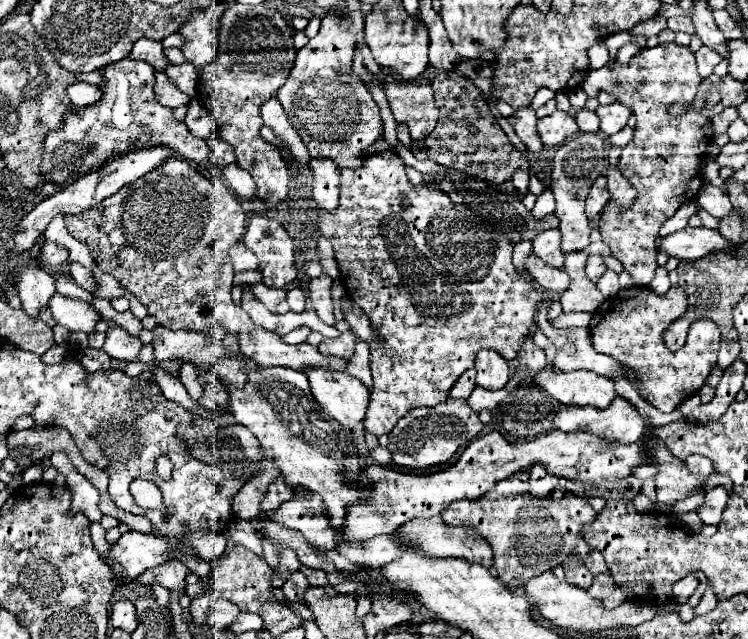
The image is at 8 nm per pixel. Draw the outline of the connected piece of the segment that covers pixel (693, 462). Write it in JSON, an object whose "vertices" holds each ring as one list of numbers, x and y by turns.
{"vertices":[[690,455,688,461,686,461,688,469,694,473,694,475,702,475,702,477,708,477,710,473,714,473,714,467,712,467,712,461,706,459,706,457,700,457,700,455]]}

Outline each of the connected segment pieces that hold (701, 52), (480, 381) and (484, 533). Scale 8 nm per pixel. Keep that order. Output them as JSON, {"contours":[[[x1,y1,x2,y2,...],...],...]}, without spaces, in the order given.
{"contours":[[[705,45,694,53,694,57,696,57,696,65,698,65,698,71,702,77,708,77,714,71,714,67,722,61,722,57,716,51,712,51]],[[480,349,476,355,476,385,488,391,502,389,510,379,510,367,494,349]],[[520,471,514,473,512,477,498,481,494,489,490,489,484,497,474,499,474,501,456,501,448,505,442,513,442,521,448,525,462,525,462,527,472,527,478,537,482,537,490,547,492,547,492,557,494,557,494,573,504,585,516,583,526,583,534,575,542,575,544,571,552,571,558,564,562,564,564,555,579,555,582,557,586,567,593,576,601,573,609,573,602,553,598,549,588,547,588,544,582,537,584,525,590,525,594,521,594,509,590,507,588,499,580,499,572,493,566,493,560,501,544,501,538,497,532,497,528,491,528,473]]]}

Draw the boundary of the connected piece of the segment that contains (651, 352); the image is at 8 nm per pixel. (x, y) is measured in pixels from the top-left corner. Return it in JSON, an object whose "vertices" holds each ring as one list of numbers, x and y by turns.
{"vertices":[[680,285,670,287,664,295,654,293,650,287,628,287,628,289,618,291,614,297,606,299,592,313,590,327,588,327,594,349,598,353,606,353,610,357,616,357,616,361,620,363,620,369,632,369,632,373,636,373,636,377,640,377,640,389,638,389,640,397,644,401,648,401,650,405,654,405,656,409,660,409,662,413,674,411,676,405,680,405,680,401,684,401,684,397,690,397,692,393,698,393,702,389,702,385,706,383,706,377,710,375,710,371,716,367,716,361,718,361,720,327,710,319,694,321,694,325,690,327,692,331,688,331,688,339,686,339,686,345,682,349,670,351,664,345,662,333,666,331,666,327,672,321,676,321,686,311,688,311,688,293]]}

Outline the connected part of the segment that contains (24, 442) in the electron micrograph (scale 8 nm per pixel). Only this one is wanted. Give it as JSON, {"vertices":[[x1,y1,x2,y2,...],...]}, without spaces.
{"vertices":[[44,427,40,431,26,429,26,431,10,431,8,433,8,451,10,459,14,459,20,467,30,467,36,461,42,461,46,455,54,451,68,453,72,465,78,473,82,473,92,485,102,493,108,493,108,475,102,469,92,467,80,455,80,449,72,441,70,433,62,427]]}

